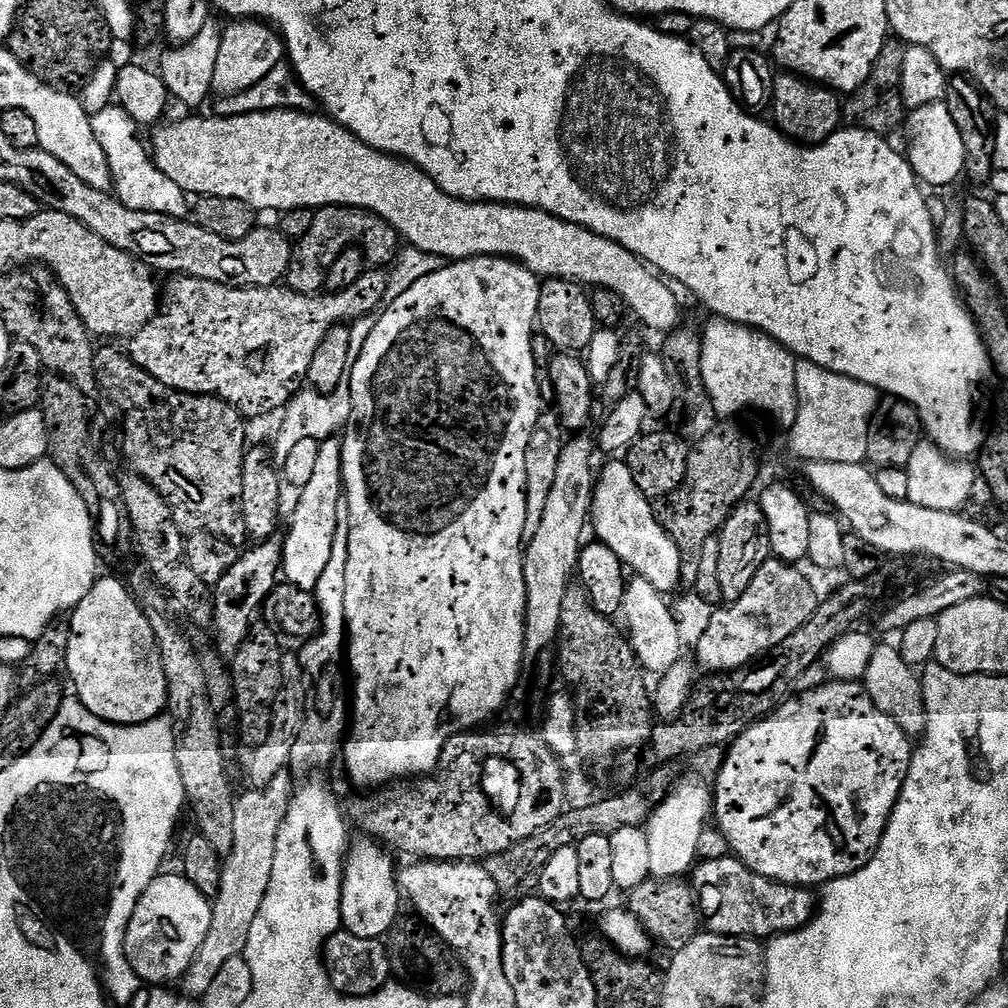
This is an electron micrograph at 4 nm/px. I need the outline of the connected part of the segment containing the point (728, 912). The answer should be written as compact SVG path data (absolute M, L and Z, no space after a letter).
M729 854L717 860L701 860L690 873L692 891L696 893L696 904L707 931L719 936L747 936L749 938L771 938L784 936L787 932L797 932L804 928L816 915L818 900L811 896L809 889L795 884L778 884L754 870L750 870L743 862Z

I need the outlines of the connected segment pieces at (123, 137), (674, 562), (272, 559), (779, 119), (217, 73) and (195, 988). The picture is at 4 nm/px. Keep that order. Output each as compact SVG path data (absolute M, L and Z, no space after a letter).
M111 104L106 110L91 117L91 130L94 131L94 138L98 139L98 144L102 146L103 153L107 156L117 199L128 209L185 219L190 212L187 193L184 193L176 182L167 178L166 174L162 174L147 153L138 154L126 150L128 144L137 140L140 132L133 119L117 104Z
M612 458L604 469L599 469L595 477L590 513L590 528L596 531L595 539L610 546L614 554L624 563L625 569L632 568L639 579L650 582L658 591L671 594L680 584L682 565L678 546L668 537L660 524L660 518L653 501L648 500L638 490L634 474L630 474L627 463L620 458Z
M281 533L255 543L252 550L245 549L234 566L230 566L230 574L222 578L214 586L212 601L212 628L216 632L215 651L221 657L231 658L244 645L254 621L256 611L265 607L281 575L284 554L284 538Z
M787 70L781 71L774 82L771 112L771 123L779 128L780 133L805 146L824 144L835 132L840 131L844 120L842 100L837 93Z
M243 18L233 19L229 24L232 25L229 28L227 25L221 31L218 63L214 65L212 91L220 98L237 96L250 90L250 86L262 82L262 78L270 74L270 70L281 67L286 56L284 41L271 24L262 20Z
M281 774L274 778L265 788L248 790L245 796L241 795L234 806L234 846L232 852L226 858L224 873L222 874L222 886L220 893L211 901L212 921L210 930L206 930L206 942L198 950L192 965L184 971L182 985L183 995L188 998L203 998L206 990L214 982L218 970L230 962L230 958L243 956L246 950L246 942L250 938L250 926L254 918L258 918L258 910L262 910L262 898L266 898L266 890L270 887L270 874L274 871L274 850L278 846L278 830L288 813L288 803L292 801L294 783L288 774Z

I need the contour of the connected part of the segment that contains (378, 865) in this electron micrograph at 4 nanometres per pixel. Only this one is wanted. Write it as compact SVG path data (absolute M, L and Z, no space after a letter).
M371 838L360 839L364 840L353 839L351 841L344 861L344 881L342 882L342 894L340 895L340 922L343 931L358 934L358 938L380 940L387 937L388 933L392 931L392 925L401 915L400 900L402 901L402 893L398 879L398 868L397 865L392 865L391 858L393 859L393 857L377 841Z

